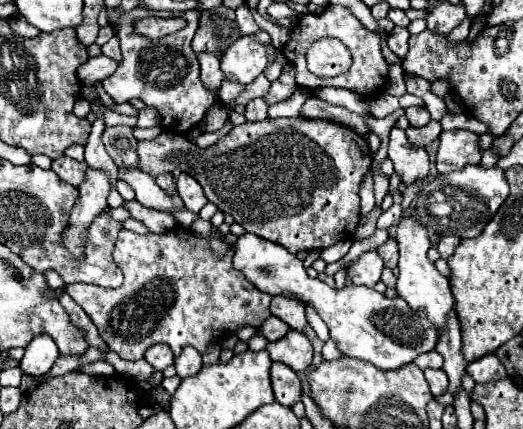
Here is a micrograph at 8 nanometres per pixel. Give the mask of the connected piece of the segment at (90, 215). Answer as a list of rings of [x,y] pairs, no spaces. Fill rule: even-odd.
[[[87,168],[85,180],[79,184],[79,200],[71,210],[71,220],[63,238],[63,244],[67,244],[67,250],[71,250],[75,258],[83,256],[87,226],[103,212],[103,208],[107,208],[109,190],[109,174],[105,170]]]

